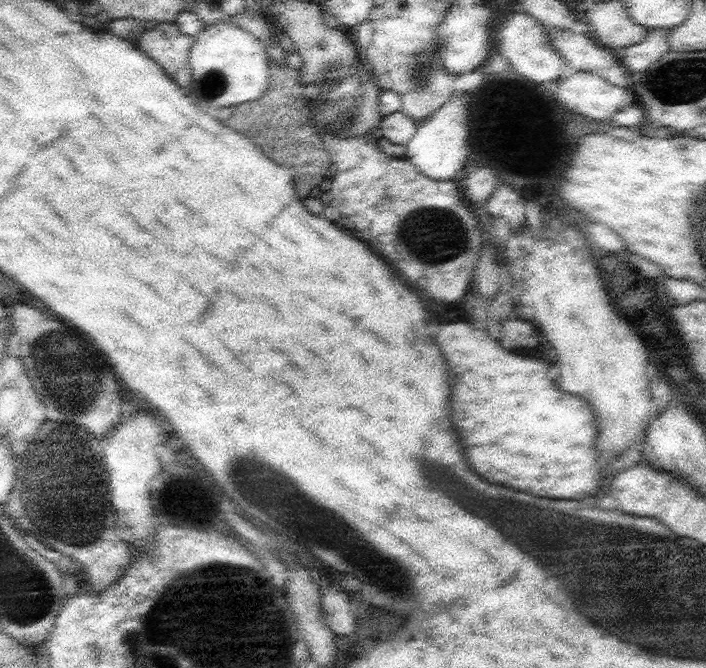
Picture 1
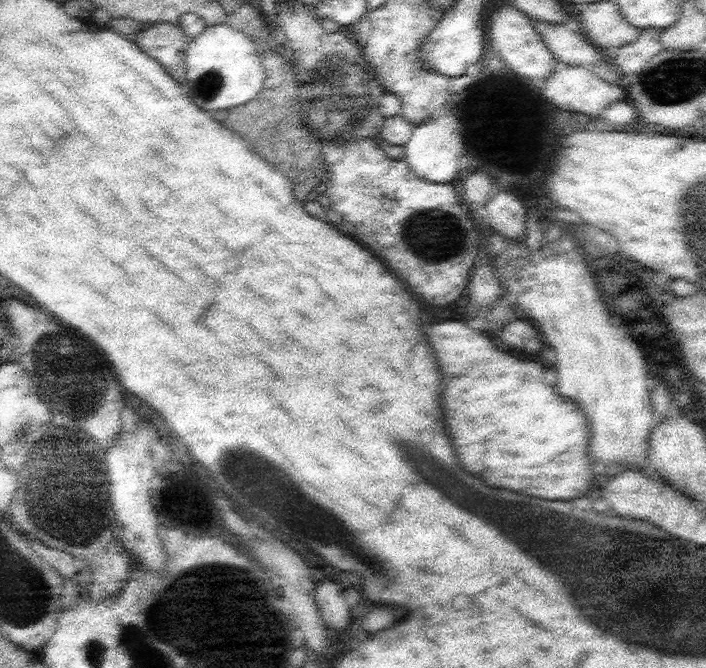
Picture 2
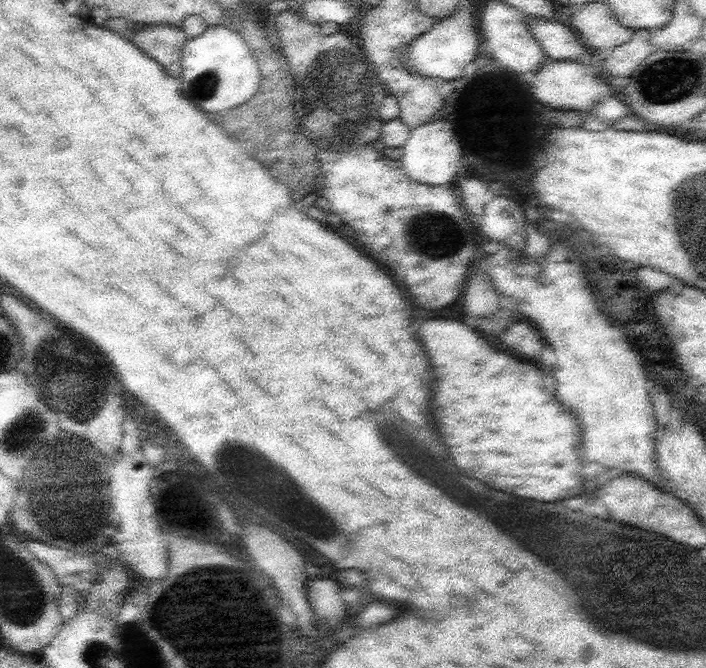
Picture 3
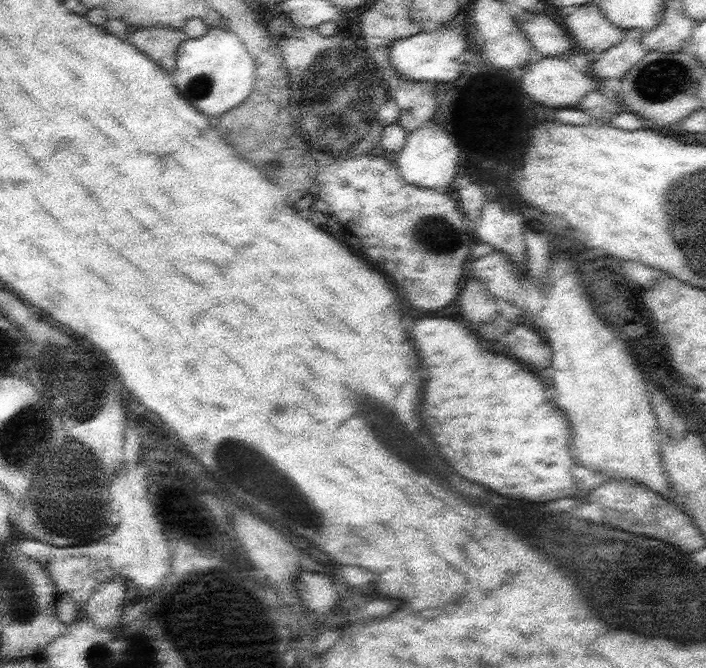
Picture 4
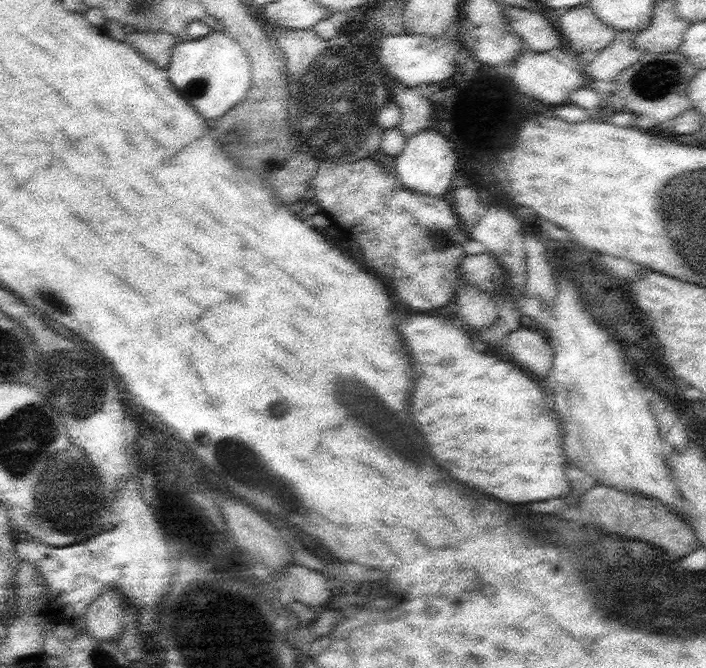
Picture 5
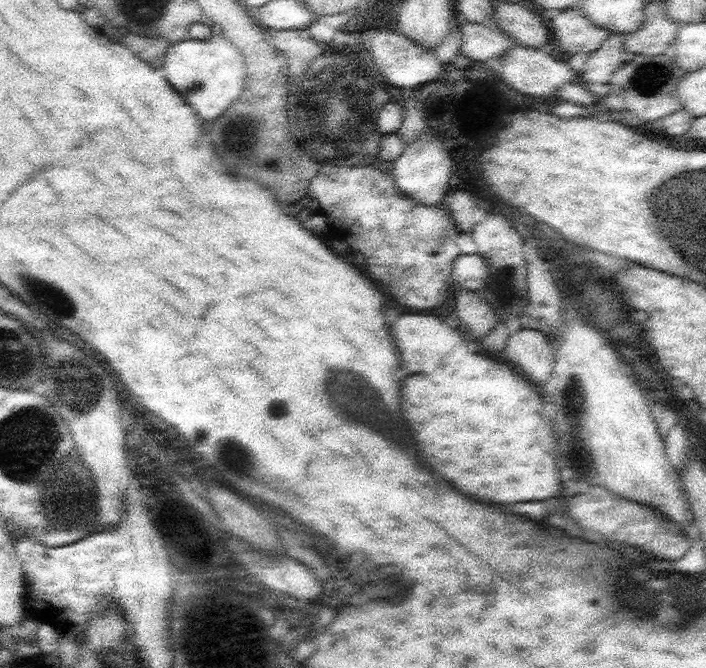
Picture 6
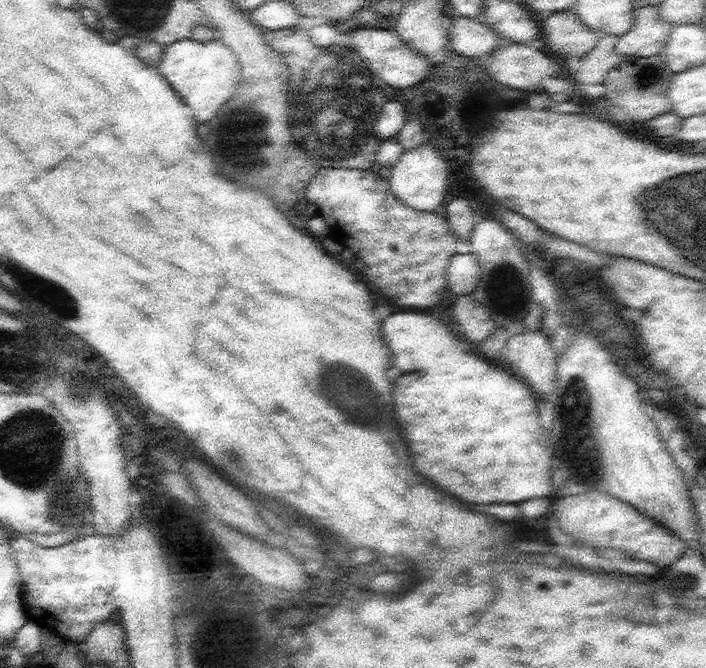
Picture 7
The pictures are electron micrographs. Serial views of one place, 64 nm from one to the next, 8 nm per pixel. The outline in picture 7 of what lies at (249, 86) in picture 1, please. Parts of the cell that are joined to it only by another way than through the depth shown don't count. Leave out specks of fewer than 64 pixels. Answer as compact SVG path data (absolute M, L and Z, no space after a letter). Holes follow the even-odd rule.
M213 28L213 38L205 44L195 40L181 40L167 46L159 70L167 78L175 94L193 110L197 124L207 122L215 116L215 112L237 92L241 78L237 56L223 46L221 32L217 28Z

